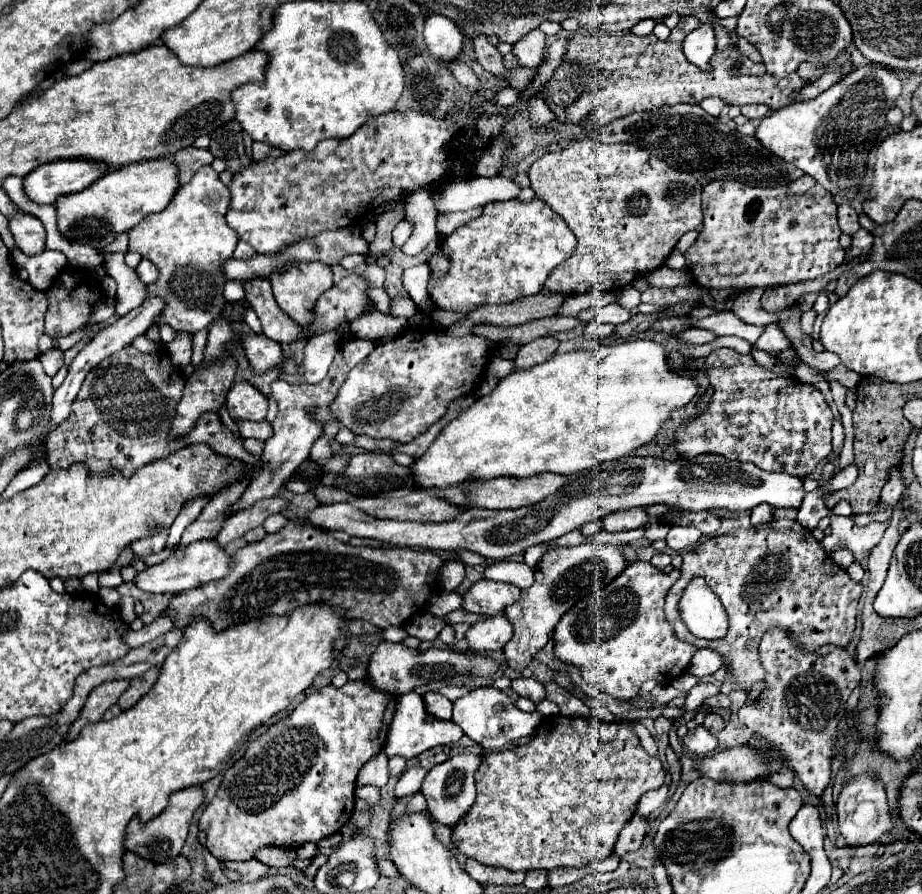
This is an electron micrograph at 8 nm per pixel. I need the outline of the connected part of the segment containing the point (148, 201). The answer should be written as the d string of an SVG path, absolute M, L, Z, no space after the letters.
M142 160L132 162L124 168L112 170L104 178L98 178L92 186L76 192L64 194L56 200L56 220L60 234L74 244L88 244L92 248L108 246L116 234L128 232L136 226L144 216L152 212L160 212L172 200L178 188L176 166L168 160Z

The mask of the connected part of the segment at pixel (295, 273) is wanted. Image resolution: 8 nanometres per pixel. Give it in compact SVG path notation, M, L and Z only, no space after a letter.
M294 264L282 274L268 278L276 304L300 326L314 322L316 300L332 288L332 270L326 264Z

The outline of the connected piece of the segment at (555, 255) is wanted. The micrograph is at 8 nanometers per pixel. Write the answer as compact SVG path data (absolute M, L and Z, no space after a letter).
M544 200L492 202L478 220L458 228L440 246L450 258L450 272L440 282L428 282L432 302L442 310L470 312L482 304L506 304L542 290L550 270L576 248L576 238L564 218Z

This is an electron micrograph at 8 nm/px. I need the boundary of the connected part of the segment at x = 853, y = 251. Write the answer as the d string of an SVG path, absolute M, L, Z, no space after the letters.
M862 228L852 236L852 248L846 252L846 260L852 260L856 256L864 256L870 252L870 248L872 248L872 232Z

